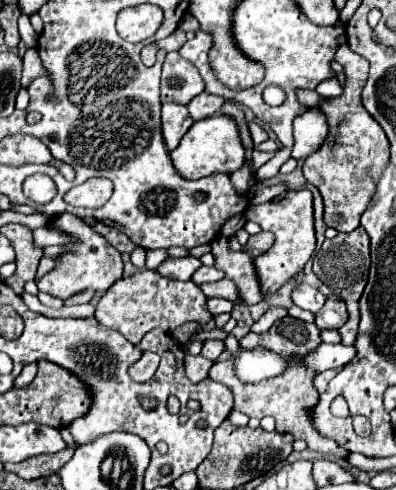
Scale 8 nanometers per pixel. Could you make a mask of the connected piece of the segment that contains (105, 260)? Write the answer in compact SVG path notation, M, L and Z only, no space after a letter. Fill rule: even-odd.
M68 212L53 217L53 226L55 229L74 236L77 239L77 244L63 246L66 252L57 256L56 268L37 282L37 288L41 292L47 292L55 298L65 300L65 298L69 298L85 288L105 292L105 290L109 290L109 286L115 280L121 278L121 274L123 274L121 254L99 232L95 232L91 226L87 226L85 222L81 222L78 217Z

